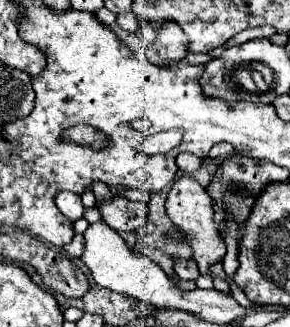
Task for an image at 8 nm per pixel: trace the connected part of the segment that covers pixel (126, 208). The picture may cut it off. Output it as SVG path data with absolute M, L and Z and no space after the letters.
M114 195L112 201L100 205L100 213L102 213L102 221L108 223L118 233L138 231L148 219L148 211L142 203L124 199L120 195Z

